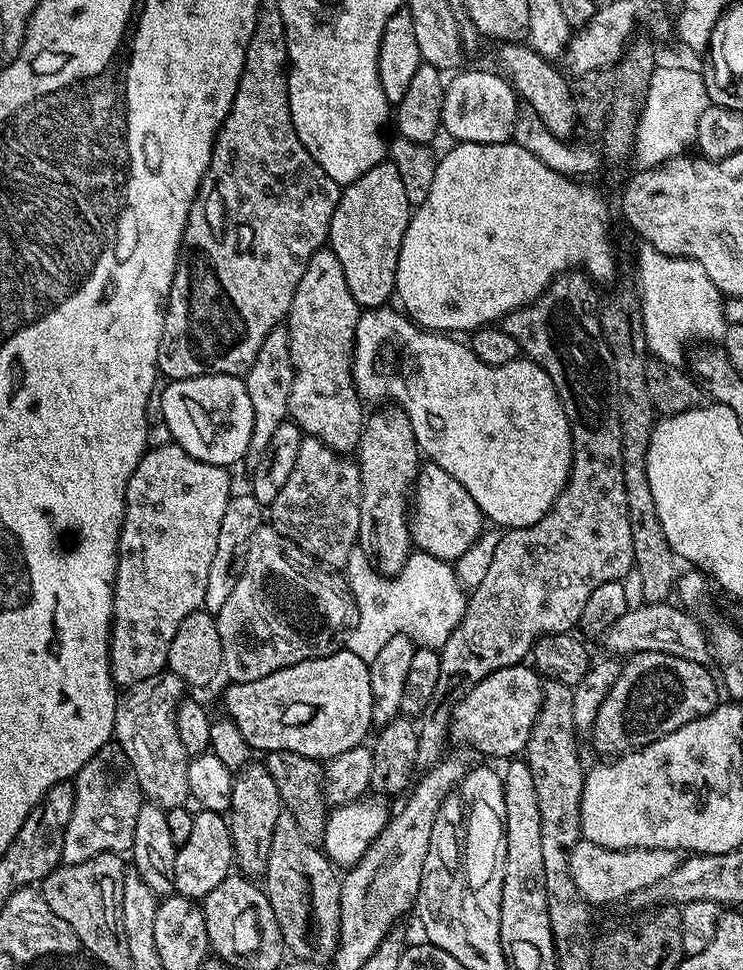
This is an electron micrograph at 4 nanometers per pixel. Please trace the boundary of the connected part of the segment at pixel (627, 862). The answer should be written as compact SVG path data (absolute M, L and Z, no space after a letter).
M583 838L568 853L568 865L574 886L581 897L592 906L612 904L615 900L627 901L630 894L654 886L654 882L666 878L679 867L681 861L681 857L670 848L614 850Z

